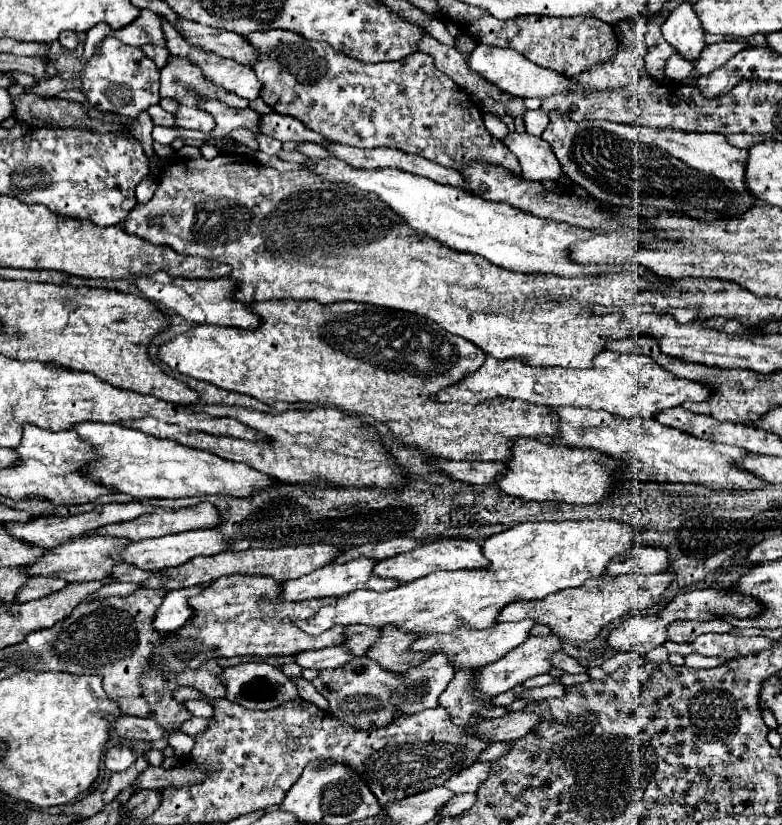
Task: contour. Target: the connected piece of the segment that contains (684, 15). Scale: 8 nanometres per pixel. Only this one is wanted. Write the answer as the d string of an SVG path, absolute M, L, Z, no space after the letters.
M682 3L670 13L662 25L662 35L678 51L678 55L688 61L698 59L706 47L702 25L690 3Z

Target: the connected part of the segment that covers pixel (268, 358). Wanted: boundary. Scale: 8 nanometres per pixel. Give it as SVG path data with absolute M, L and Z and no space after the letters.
M280 299L280 301L264 301L264 303L252 303L252 309L262 317L262 325L254 331L244 331L244 329L234 329L234 327L212 327L212 325L198 325L182 335L178 335L176 339L164 343L160 347L160 359L170 365L174 371L180 371L184 375L190 375L194 379L202 379L208 383L214 383L226 391L236 391L236 393L244 393L250 397L256 397L258 401L266 403L266 405L276 405L276 403L316 403L316 405L330 405L336 409L342 409L350 415L362 415L362 417L372 417L374 421L388 421L386 426L389 427L399 443L406 445L414 445L422 451L434 453L434 457L442 457L442 459L454 459L454 461L506 461L506 455L510 455L508 445L514 443L514 439L518 437L530 437L530 439L550 439L550 435L554 435L554 431L558 431L558 415L554 415L554 411L550 411L550 407L542 407L542 405L530 405L524 401L506 401L506 399L494 399L494 401L486 401L482 405L444 405L438 403L436 399L432 399L432 395L436 395L440 389L450 387L458 381L462 381L466 375L478 371L478 367L486 361L486 353L478 347L474 347L474 343L458 337L458 335L450 335L448 331L440 331L440 327L426 317L420 315L410 315L404 311L394 311L394 309L386 309L386 307L376 307L376 305L364 305L364 303L334 303L334 305L320 305L314 301L292 301L292 299Z

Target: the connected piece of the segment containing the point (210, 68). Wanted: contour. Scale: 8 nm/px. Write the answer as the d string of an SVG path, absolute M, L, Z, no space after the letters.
M162 19L162 25L164 25L166 39L168 39L168 51L174 57L190 59L192 63L202 67L204 75L214 85L220 85L226 91L236 93L238 97L244 97L248 101L260 97L262 83L256 79L252 67L240 65L232 59L210 55L206 51L198 51L198 47L190 47L190 43L186 43L186 39L182 39L182 35L178 35L178 31L166 19Z

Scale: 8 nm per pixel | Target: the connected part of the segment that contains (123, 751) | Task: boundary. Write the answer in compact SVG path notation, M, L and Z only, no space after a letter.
M116 745L116 747L110 747L104 755L104 763L110 771L124 771L128 769L132 763L136 761L136 753L130 751L128 747L122 747L122 745Z

